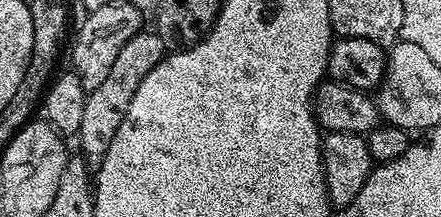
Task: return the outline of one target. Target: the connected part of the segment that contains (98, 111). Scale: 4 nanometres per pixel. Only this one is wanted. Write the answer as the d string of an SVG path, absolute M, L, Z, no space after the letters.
M154 29L140 30L136 37L132 37L132 41L127 41L124 49L120 49L120 54L116 56L116 62L112 64L112 70L108 77L104 77L103 83L88 92L76 142L82 146L81 158L85 159L91 168L97 169L102 164L108 145L112 145L112 137L116 137L116 129L120 129L120 121L126 119L128 105L132 105L132 97L136 97L136 89L140 89L140 81L144 81L144 77L148 77L148 73L152 73L152 69L156 69L156 65L161 59L165 59L167 54L168 48Z

